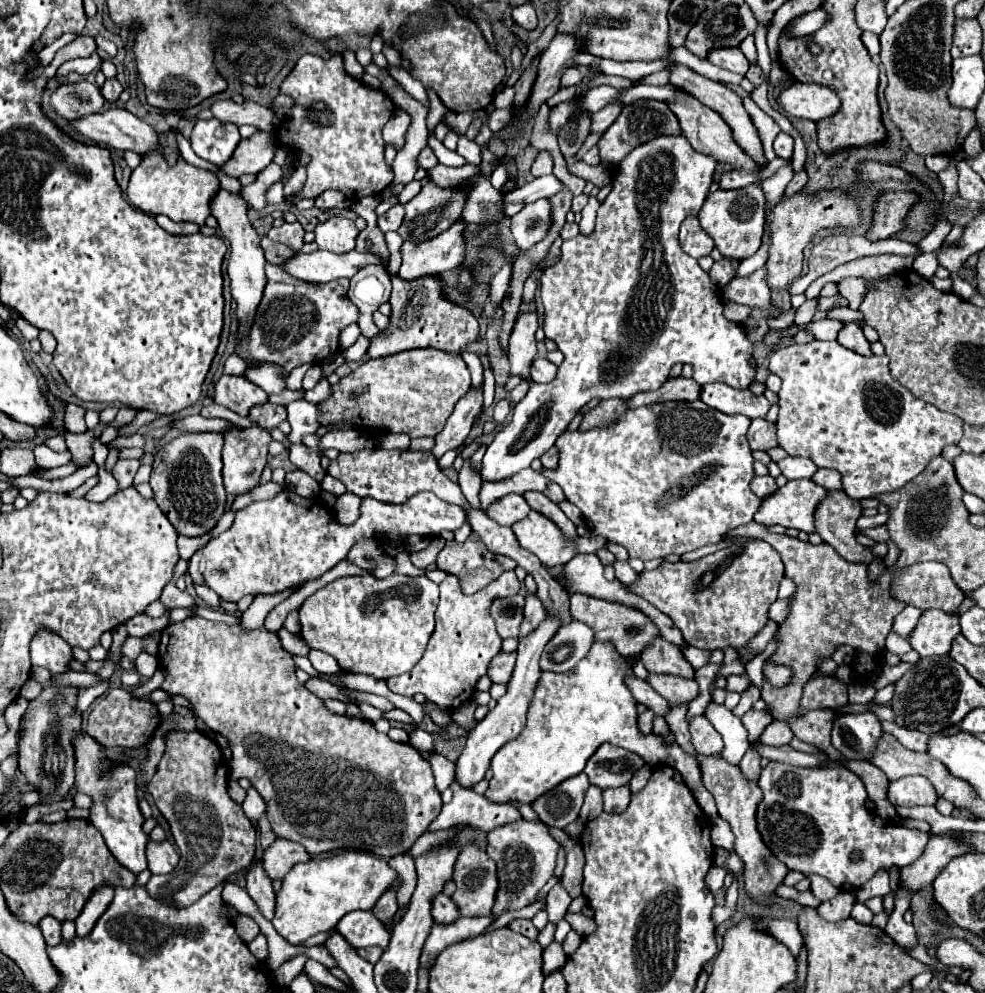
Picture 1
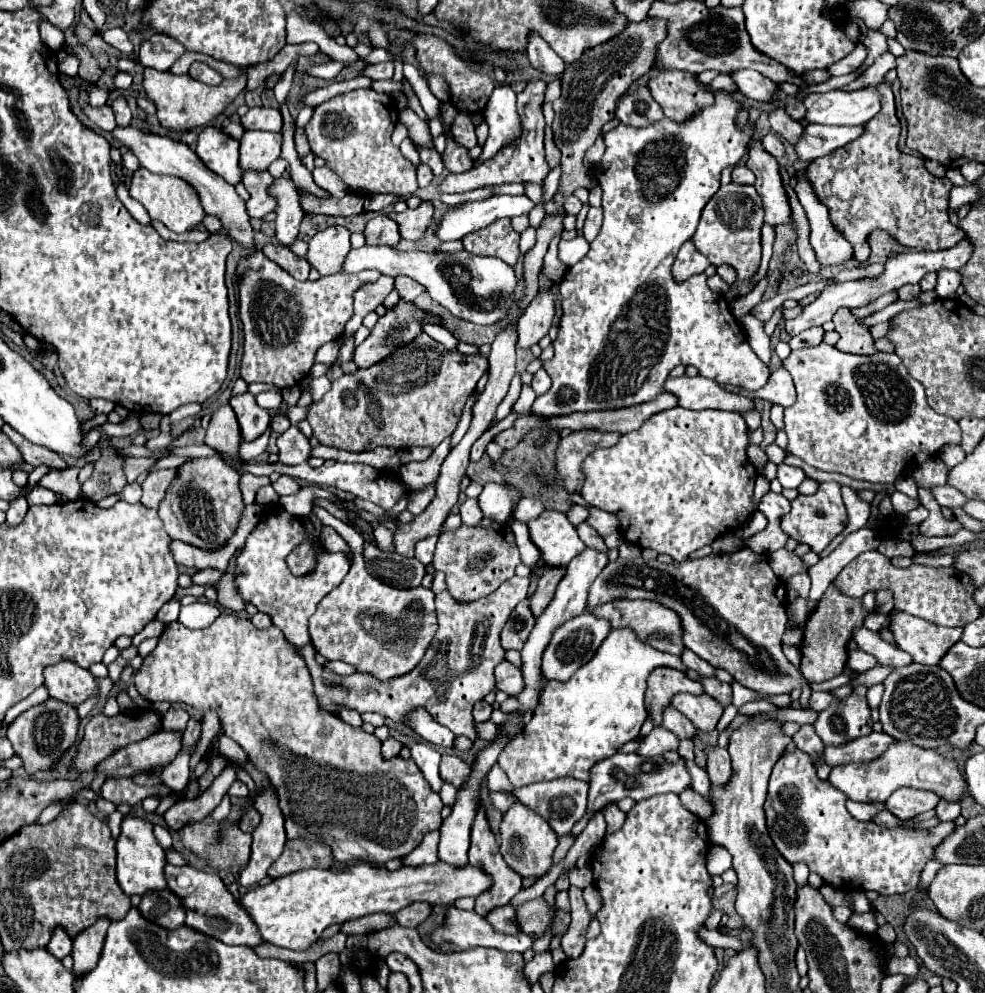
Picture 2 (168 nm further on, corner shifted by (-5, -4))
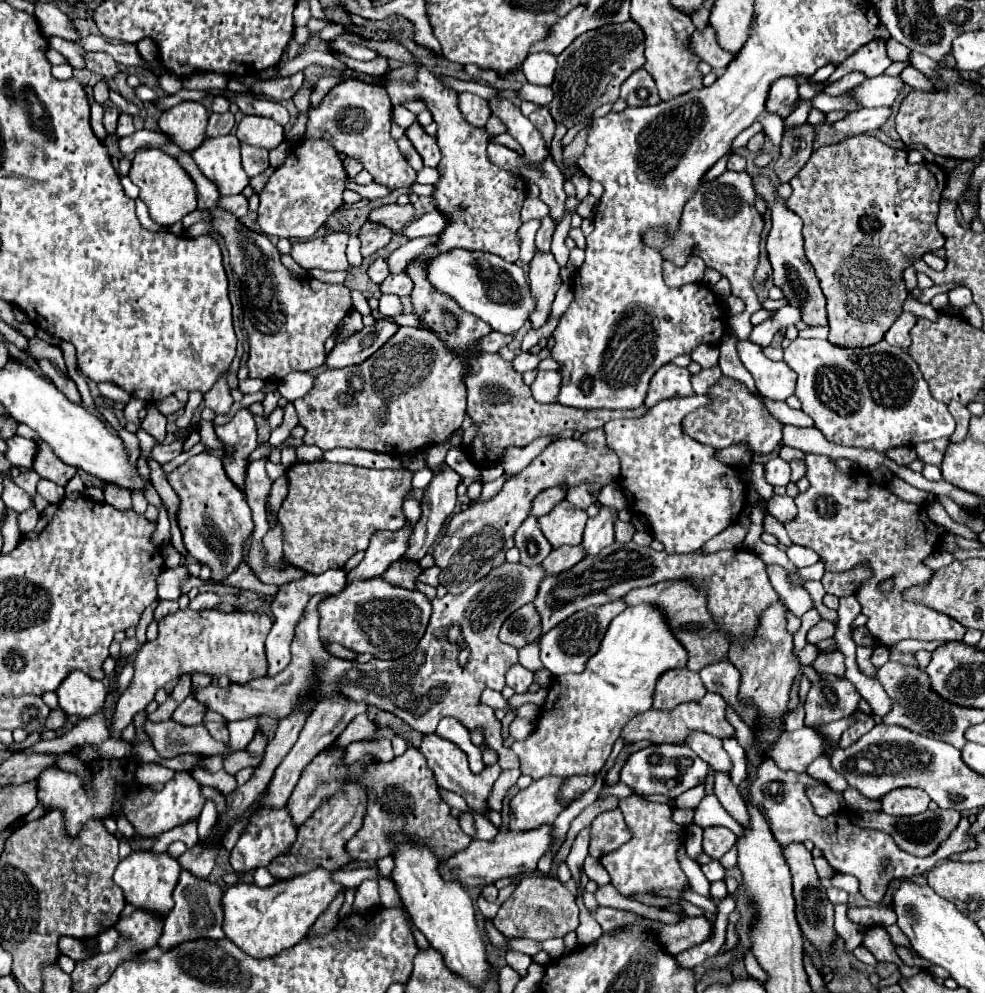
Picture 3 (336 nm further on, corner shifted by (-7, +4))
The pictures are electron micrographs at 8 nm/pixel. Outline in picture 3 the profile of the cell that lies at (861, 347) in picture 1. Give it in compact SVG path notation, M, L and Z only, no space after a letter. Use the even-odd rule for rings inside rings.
M856 135L852 139L840 141L836 145L828 145L828 147L820 147L818 151L812 153L812 157L808 159L808 163L800 169L800 173L790 181L792 185L792 195L786 199L786 207L796 213L802 221L802 235L804 235L804 251L808 261L812 263L816 277L820 279L820 289L826 297L826 309L828 309L828 321L830 321L830 333L828 333L828 341L840 347L870 347L878 341L884 339L884 333L892 327L894 319L902 313L902 303L908 297L908 289L904 285L904 269L910 267L910 259L920 259L924 253L928 251L938 251L944 247L944 237L942 233L936 229L936 217L938 217L938 201L942 199L942 189L946 187L946 173L944 169L936 167L934 163L930 165L908 165L906 163L906 151L902 149L892 149L884 143L880 143L876 137L870 135ZM864 219L872 219L872 231L864 231L862 223Z

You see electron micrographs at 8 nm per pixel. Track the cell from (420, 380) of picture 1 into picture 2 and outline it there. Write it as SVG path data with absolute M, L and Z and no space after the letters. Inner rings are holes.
M422 333L420 337L416 337L410 345L404 345L400 349L396 349L396 353L392 353L390 357L386 357L384 361L368 367L368 369L358 369L356 373L352 375L342 375L340 379L336 379L332 383L332 389L318 401L310 407L310 413L308 413L308 423L314 431L314 437L322 443L322 445L330 445L330 447L338 447L338 449L346 449L346 451L372 451L376 447L394 447L394 449L406 449L406 447L414 447L414 445L420 445L420 447L438 447L446 437L450 437L460 421L460 415L462 415L462 407L468 399L468 395L476 389L476 383L480 381L480 377L484 375L484 371L488 369L488 361L486 357L482 355L462 355L460 351L448 351L444 349L444 345L440 345L438 341L434 341L430 335Z

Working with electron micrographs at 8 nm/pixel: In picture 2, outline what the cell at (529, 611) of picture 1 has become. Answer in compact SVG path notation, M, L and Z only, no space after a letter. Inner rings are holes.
M552 567L552 569L548 569L548 571L540 577L538 587L536 587L534 595L530 597L530 609L532 609L532 613L534 613L536 617L548 607L550 599L554 597L554 591L556 591L556 585L560 583L562 573L564 573L564 567L558 567L558 569Z

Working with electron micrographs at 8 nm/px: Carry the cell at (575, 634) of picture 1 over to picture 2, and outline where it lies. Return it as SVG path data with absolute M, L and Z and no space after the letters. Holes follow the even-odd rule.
M584 613L584 615L576 617L576 619L570 619L562 627L558 627L554 631L554 637L552 637L550 645L544 651L544 657L542 657L544 677L546 679L568 681L572 677L572 673L576 669L580 669L596 653L596 649L602 645L602 641L608 637L608 633L610 633L610 623L606 619L596 619L590 613Z

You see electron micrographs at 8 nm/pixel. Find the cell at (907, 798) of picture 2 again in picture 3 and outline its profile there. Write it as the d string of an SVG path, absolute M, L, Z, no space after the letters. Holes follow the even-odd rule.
M894 789L880 799L882 811L888 815L918 815L928 809L930 797L920 789Z

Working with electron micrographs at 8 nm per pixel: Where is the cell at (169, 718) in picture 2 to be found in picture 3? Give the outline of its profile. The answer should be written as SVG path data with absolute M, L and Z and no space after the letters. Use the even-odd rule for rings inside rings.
M182 675L180 681L178 681L178 685L176 685L174 691L172 691L172 697L178 699L178 703L182 703L182 701L190 695L190 685L192 685L190 675Z

